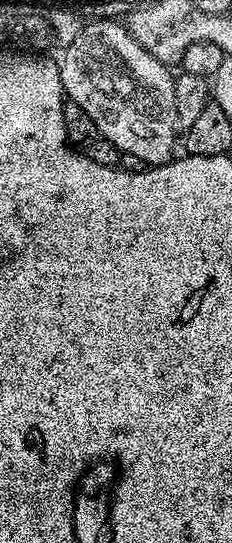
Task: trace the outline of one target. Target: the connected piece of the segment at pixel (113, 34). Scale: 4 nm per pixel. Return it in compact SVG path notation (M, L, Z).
M116 20L89 21L81 25L78 36L74 36L74 44L64 48L62 56L64 59L59 59L58 62L60 84L64 86L67 101L78 104L78 108L82 108L82 112L86 112L90 120L94 120L99 137L110 140L110 144L119 148L121 154L137 155L150 164L163 163L166 156L173 153L171 150L178 146L174 104L176 78L169 67L150 56L150 52L146 52L146 48L142 48L142 44L138 44L138 40L130 36L127 25Z

